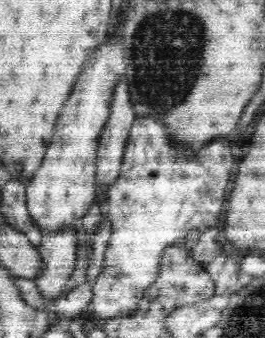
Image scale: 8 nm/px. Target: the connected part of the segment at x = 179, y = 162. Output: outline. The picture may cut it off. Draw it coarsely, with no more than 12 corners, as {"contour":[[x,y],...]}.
{"contour":[[136,118],[107,190],[93,316],[137,310],[161,254],[220,228],[230,138],[179,153]]}

